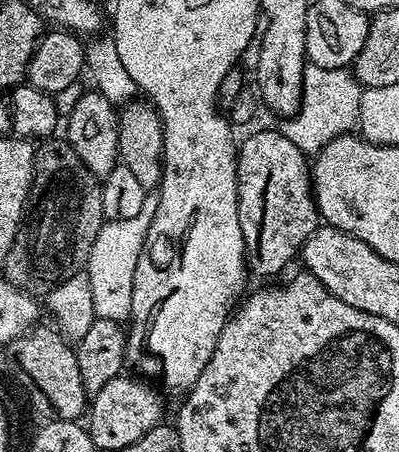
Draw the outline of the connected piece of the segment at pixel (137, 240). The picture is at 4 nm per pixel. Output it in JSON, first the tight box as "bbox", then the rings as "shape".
{"bbox":[86,196,157,323],"shape":[[[145,196],[142,211],[130,219],[105,221],[98,231],[98,239],[94,239],[94,247],[90,247],[86,272],[90,279],[90,292],[94,295],[94,311],[97,318],[124,323],[132,316],[132,296],[134,295],[134,267],[138,267],[138,255],[142,255],[142,247],[146,235],[150,231],[152,216],[156,210],[157,198]]]}

